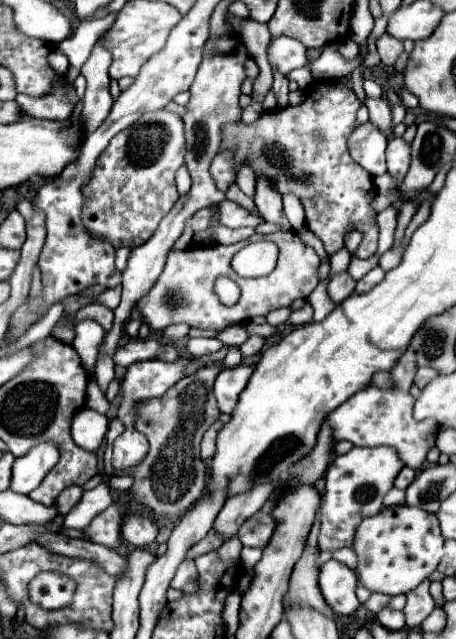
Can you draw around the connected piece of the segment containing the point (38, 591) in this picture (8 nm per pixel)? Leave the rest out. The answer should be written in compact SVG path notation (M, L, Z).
M43 572L29 584L31 600L41 608L69 606L75 592L75 582L57 572Z

